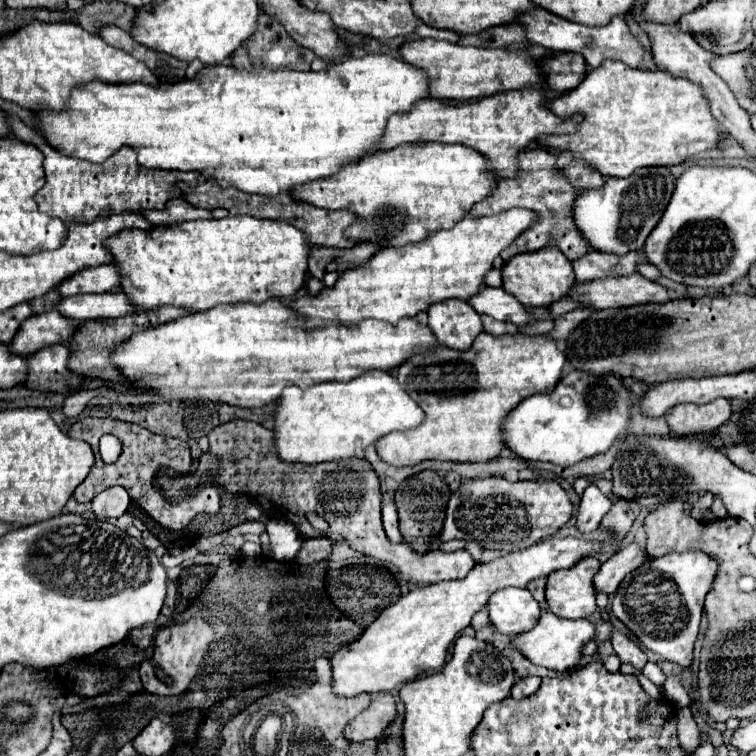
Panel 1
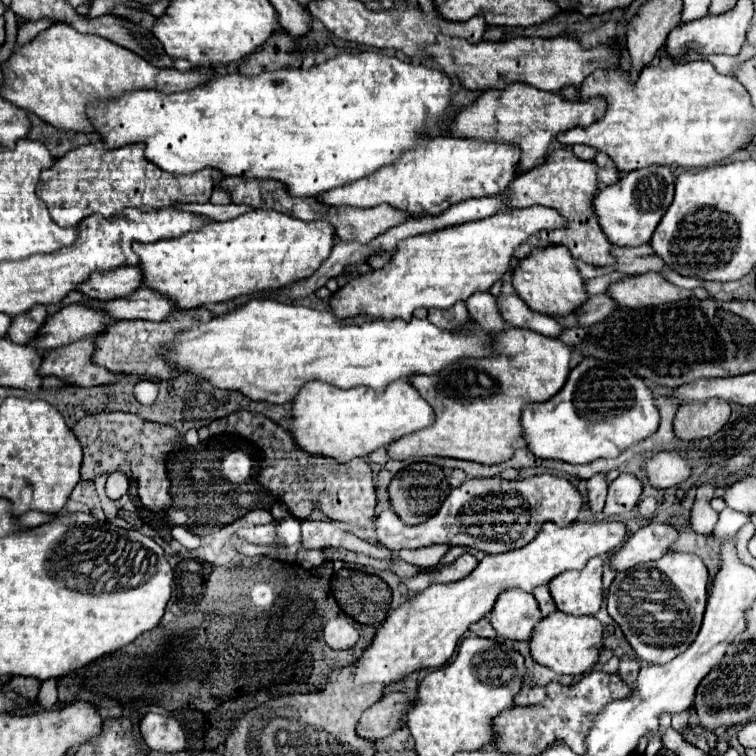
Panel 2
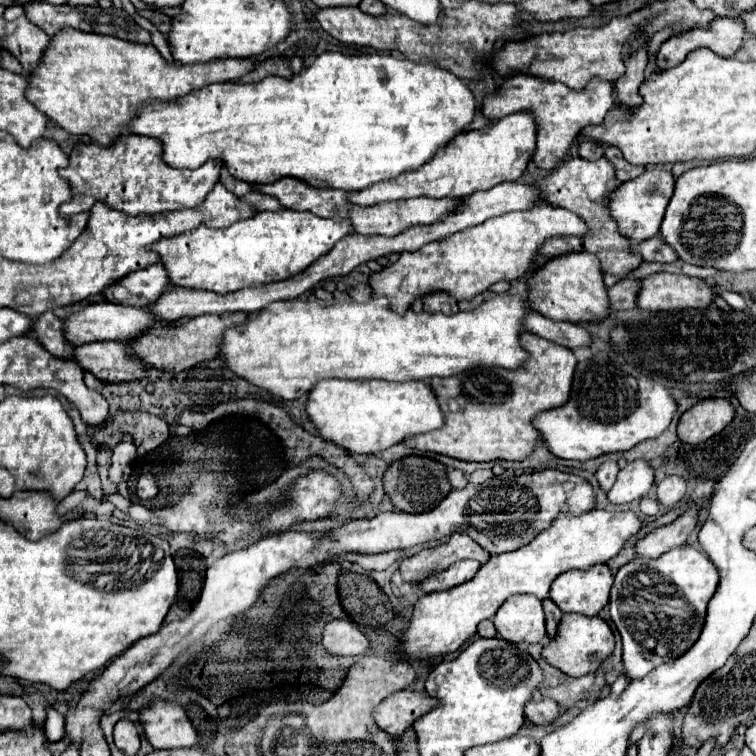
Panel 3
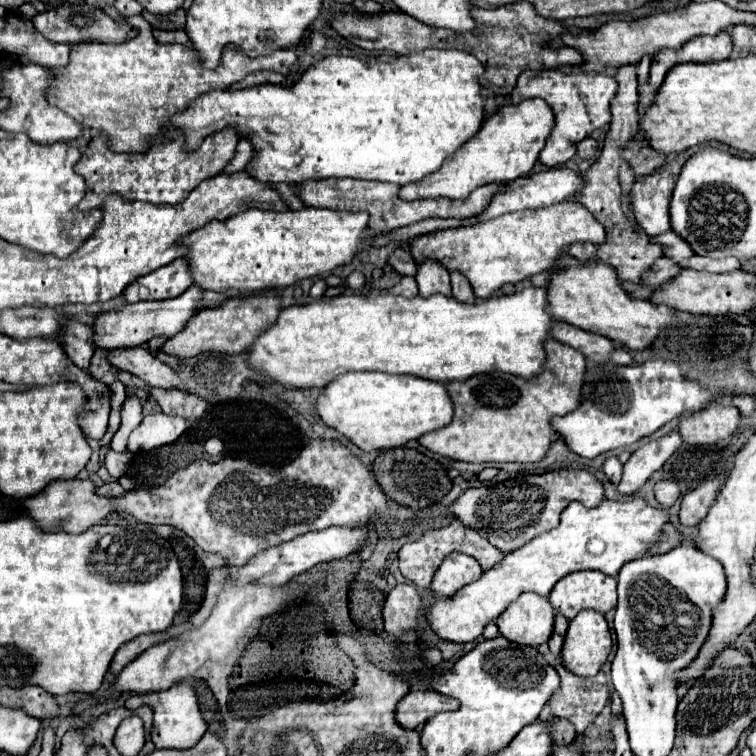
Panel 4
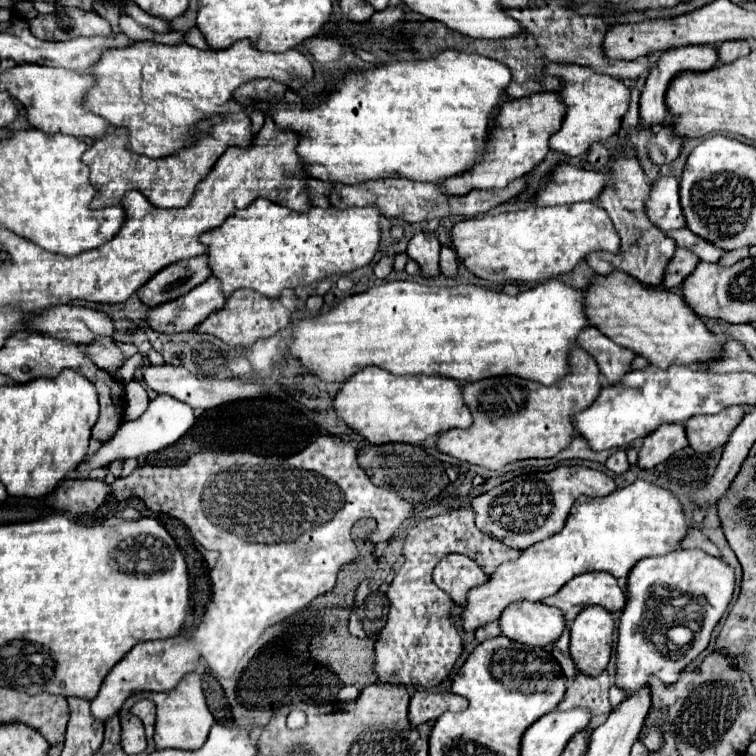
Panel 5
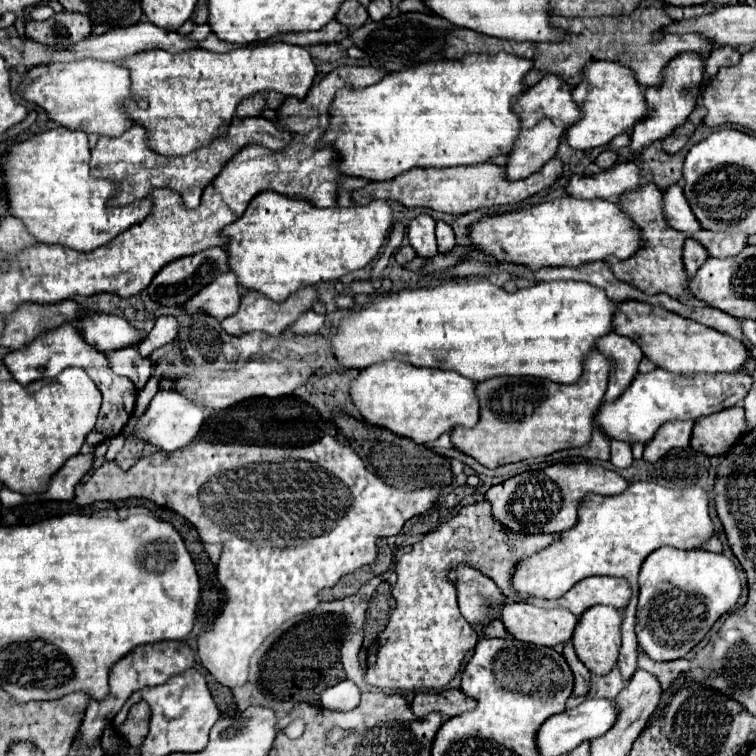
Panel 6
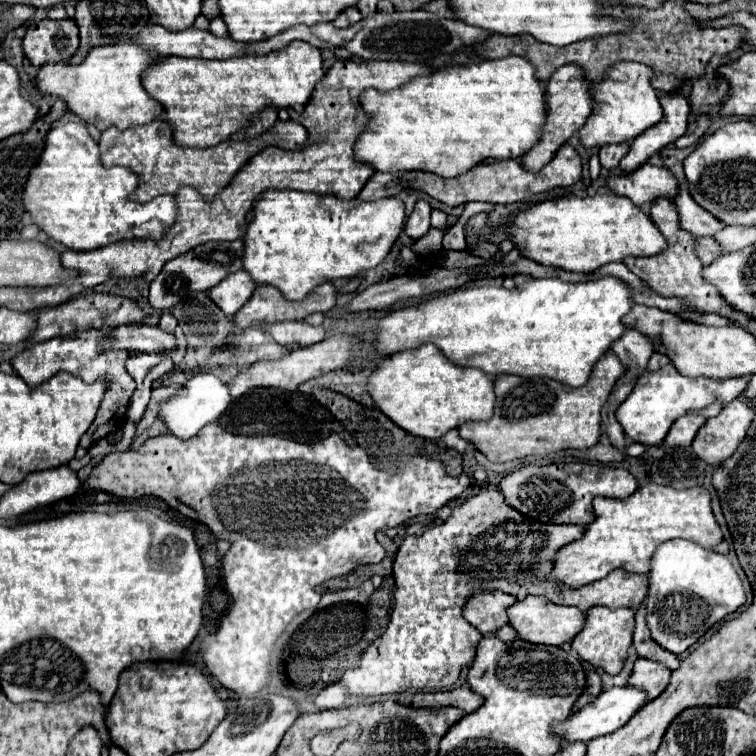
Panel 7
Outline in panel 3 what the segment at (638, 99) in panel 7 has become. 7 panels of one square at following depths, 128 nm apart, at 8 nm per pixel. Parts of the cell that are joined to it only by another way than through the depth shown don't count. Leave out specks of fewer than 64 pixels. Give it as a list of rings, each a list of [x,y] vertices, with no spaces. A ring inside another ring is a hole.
[[[516,74],[504,80],[504,84],[482,102],[482,114],[492,122],[516,114],[516,112],[532,112],[536,122],[536,150],[532,154],[532,162],[542,170],[554,170],[560,164],[570,144],[576,140],[580,130],[590,124],[600,124],[608,110],[614,108],[614,92],[612,84],[594,78],[582,92],[574,92],[560,82],[548,82],[542,78],[532,78],[528,74]]]

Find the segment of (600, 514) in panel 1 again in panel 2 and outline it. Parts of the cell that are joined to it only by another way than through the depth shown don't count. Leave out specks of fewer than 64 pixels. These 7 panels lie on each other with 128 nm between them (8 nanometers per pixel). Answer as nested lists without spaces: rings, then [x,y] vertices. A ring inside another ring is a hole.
[[[596,474],[592,476],[588,482],[586,482],[586,488],[588,488],[588,508],[598,516],[604,508],[604,502],[606,502],[606,480],[604,480],[604,474]]]

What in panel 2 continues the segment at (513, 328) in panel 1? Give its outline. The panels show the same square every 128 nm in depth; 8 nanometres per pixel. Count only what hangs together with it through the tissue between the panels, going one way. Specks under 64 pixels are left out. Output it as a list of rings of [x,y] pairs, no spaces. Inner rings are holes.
[[[476,292],[466,300],[468,312],[472,320],[484,330],[484,332],[500,332],[506,328],[498,308],[495,297],[489,292]]]

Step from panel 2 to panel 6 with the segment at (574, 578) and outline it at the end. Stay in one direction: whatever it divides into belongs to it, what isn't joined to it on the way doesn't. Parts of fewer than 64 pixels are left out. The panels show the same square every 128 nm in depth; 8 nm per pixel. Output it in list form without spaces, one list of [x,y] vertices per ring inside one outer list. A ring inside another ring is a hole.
[[[592,576],[586,580],[580,580],[576,586],[570,588],[564,596],[556,600],[544,600],[544,598],[528,598],[530,604],[544,606],[544,608],[568,608],[574,616],[580,616],[586,608],[596,604],[608,604],[618,610],[622,610],[630,600],[630,586],[626,580],[610,578],[610,576]]]

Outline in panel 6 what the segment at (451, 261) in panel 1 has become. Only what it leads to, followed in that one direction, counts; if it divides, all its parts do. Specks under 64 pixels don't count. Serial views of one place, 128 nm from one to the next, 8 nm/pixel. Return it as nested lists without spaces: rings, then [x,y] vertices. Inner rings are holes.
[[[570,196],[526,210],[484,216],[470,226],[470,238],[472,246],[494,256],[496,262],[522,264],[532,272],[540,268],[580,266],[588,260],[604,260],[606,256],[626,260],[640,248],[640,230],[620,212],[618,204],[600,198],[578,200]]]

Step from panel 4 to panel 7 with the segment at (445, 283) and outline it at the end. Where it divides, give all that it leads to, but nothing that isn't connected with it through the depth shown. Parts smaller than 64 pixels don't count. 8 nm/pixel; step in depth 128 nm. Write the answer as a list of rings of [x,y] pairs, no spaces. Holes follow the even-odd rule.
[[[418,200],[414,212],[408,216],[406,226],[404,226],[404,232],[412,240],[418,240],[418,238],[428,234],[428,230],[430,230],[430,212],[432,212],[430,204],[426,200]]]

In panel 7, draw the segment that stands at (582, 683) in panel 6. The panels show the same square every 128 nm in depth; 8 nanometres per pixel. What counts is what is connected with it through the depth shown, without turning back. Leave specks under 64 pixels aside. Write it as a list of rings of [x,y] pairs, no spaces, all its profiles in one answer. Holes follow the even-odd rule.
[[[584,666],[586,668],[586,690],[580,694],[580,700],[576,700],[576,710],[580,710],[584,704],[590,704],[592,700],[596,700],[596,696],[602,692],[600,686],[600,676],[592,666]]]

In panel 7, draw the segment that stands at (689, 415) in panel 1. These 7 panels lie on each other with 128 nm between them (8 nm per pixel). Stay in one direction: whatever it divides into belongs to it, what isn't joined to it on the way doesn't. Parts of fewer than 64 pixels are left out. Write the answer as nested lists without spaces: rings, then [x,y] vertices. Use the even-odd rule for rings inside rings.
[[[734,400],[722,408],[716,418],[708,418],[698,430],[692,450],[708,464],[722,464],[740,446],[748,426],[754,420],[754,408],[744,400]]]

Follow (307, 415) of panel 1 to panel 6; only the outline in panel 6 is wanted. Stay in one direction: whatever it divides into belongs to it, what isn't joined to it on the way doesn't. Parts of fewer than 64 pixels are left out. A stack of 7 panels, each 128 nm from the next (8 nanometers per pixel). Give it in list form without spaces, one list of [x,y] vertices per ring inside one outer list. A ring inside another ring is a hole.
[[[388,360],[364,368],[350,384],[350,398],[366,424],[388,428],[392,434],[426,444],[456,426],[472,428],[480,418],[480,406],[474,394],[474,382],[434,368],[416,368],[404,362]]]

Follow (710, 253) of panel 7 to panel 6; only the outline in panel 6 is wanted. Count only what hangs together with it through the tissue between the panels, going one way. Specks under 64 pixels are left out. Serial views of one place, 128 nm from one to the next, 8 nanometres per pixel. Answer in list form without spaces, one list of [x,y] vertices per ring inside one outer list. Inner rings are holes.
[[[688,238],[684,242],[684,252],[682,252],[682,260],[684,260],[684,268],[688,278],[694,278],[696,270],[706,262],[708,254],[704,252],[704,248],[700,248],[700,244],[696,244],[696,240]]]

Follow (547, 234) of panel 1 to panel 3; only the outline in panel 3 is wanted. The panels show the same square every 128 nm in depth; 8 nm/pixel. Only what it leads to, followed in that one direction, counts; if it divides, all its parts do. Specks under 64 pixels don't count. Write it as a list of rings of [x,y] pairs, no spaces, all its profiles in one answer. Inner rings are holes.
[[[570,158],[570,160],[562,162],[562,166],[556,168],[556,172],[550,172],[548,176],[538,178],[532,184],[536,184],[536,188],[540,188],[540,200],[544,200],[552,206],[566,208],[586,222],[588,232],[582,238],[578,238],[578,250],[598,256],[602,272],[624,278],[624,276],[628,276],[628,272],[632,272],[634,268],[640,266],[640,262],[642,262],[640,256],[630,252],[630,242],[624,236],[620,236],[616,222],[608,214],[608,204],[606,202],[602,204],[602,198],[610,198],[610,192],[620,184],[614,176],[612,164],[606,158],[600,158],[594,162],[584,160],[584,158]]]

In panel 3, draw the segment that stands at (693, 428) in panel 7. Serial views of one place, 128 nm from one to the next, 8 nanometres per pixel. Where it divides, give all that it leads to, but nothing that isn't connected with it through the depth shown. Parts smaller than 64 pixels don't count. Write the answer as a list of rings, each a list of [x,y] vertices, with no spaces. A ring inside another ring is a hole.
[[[644,460],[630,462],[624,470],[618,472],[618,478],[608,492],[608,502],[612,504],[628,504],[632,500],[640,500],[648,494],[654,484],[654,468]]]

